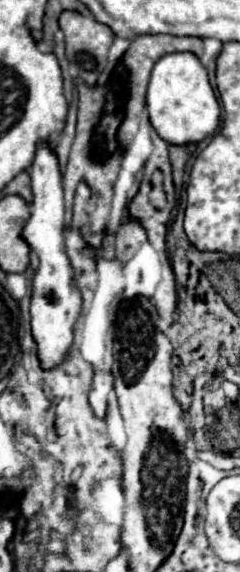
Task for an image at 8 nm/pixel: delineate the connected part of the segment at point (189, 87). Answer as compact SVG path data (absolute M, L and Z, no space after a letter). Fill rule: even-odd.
M194 52L164 54L154 64L146 92L146 104L154 130L170 144L200 142L202 138L214 134L220 124L220 104L210 86L208 70Z

